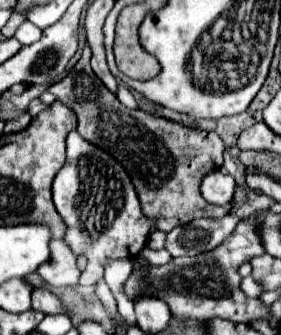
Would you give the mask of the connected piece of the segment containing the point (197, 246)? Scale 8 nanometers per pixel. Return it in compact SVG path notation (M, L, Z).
M226 213L220 219L194 219L182 227L174 227L166 235L164 247L172 257L206 253L220 245L226 235L234 231L238 221L236 213Z

